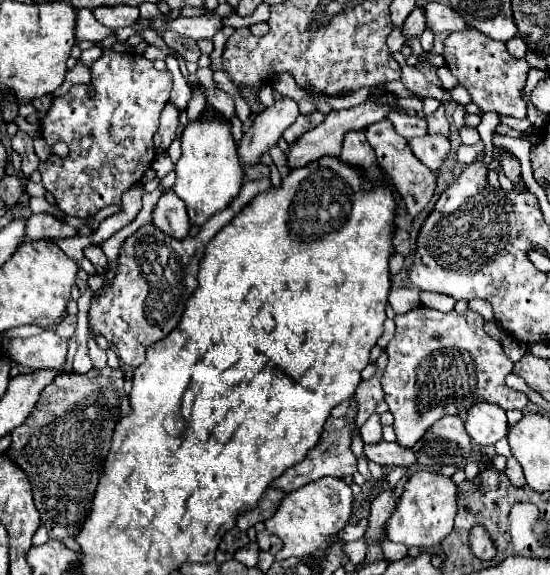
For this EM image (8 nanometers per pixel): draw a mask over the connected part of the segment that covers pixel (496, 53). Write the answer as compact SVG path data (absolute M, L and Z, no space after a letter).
M473 28L463 32L453 32L445 40L443 58L457 76L459 84L469 92L473 102L483 112L499 112L501 116L513 116L513 118L527 118L527 106L523 102L523 88L529 72L529 64L525 58L515 58L507 52L503 42L497 42Z

